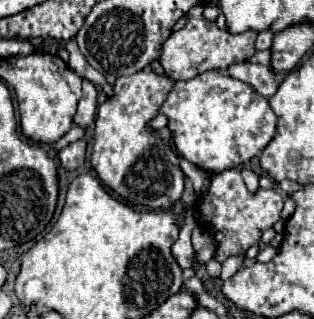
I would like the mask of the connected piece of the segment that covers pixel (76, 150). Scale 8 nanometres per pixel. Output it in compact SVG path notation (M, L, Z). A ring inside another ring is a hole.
M79 140L75 144L69 144L59 152L59 162L65 170L77 170L85 162L85 140Z

